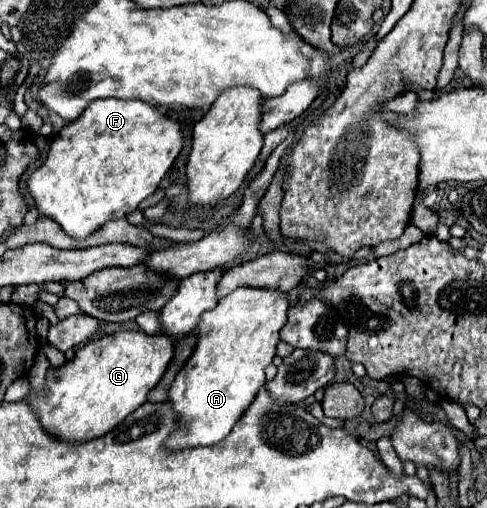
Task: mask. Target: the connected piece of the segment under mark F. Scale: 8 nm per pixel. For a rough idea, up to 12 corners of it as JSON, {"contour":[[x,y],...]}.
{"contour":[[99,99],[27,177],[39,215],[85,239],[153,195],[179,123]]}

